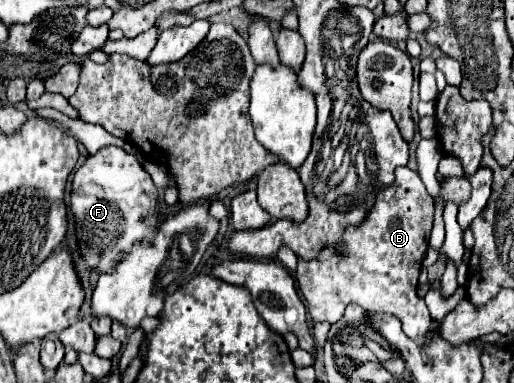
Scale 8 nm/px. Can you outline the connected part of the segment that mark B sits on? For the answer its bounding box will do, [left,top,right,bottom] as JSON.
[296,168,434,342]

